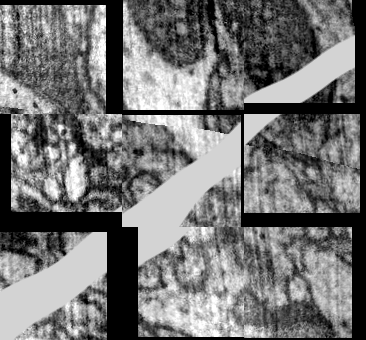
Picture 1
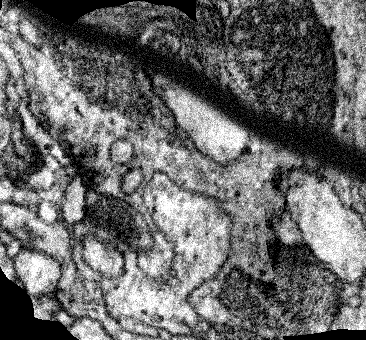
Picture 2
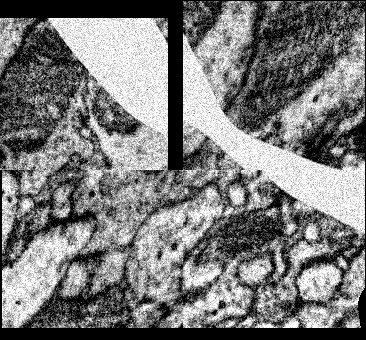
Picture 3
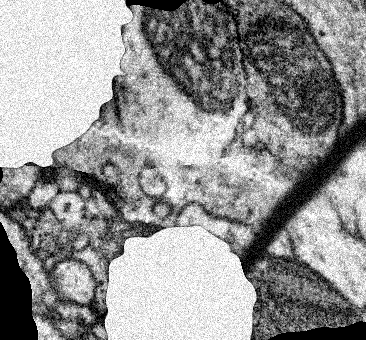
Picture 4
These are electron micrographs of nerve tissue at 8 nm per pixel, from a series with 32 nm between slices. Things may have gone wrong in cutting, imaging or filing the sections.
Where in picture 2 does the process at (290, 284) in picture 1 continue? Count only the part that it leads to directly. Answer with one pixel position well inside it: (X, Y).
(286, 231)

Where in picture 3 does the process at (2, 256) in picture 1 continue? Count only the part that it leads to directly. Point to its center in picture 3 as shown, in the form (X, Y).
(319, 279)

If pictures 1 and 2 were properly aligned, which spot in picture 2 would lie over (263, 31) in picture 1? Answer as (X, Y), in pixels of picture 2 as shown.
(286, 68)

